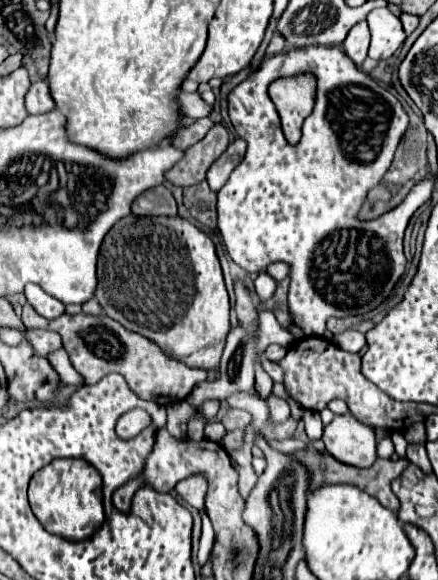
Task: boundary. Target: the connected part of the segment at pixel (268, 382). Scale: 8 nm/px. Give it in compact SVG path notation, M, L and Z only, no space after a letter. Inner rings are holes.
M257 356L257 360L255 360L255 390L257 390L257 396L261 400L267 400L271 396L271 388L273 388L273 380L263 370L261 356Z

